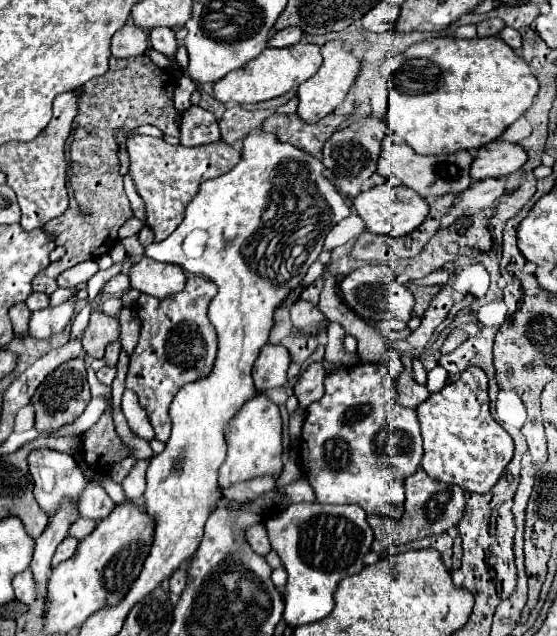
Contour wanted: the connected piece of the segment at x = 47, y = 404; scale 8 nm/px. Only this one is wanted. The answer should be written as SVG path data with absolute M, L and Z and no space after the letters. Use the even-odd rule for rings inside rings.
M73 358L65 364L61 364L61 368L53 370L37 388L37 392L33 394L33 408L35 408L35 428L39 432L53 432L57 428L61 428L63 424L73 422L89 404L91 400L91 392L89 392L89 384L87 384L87 372L85 372L85 360L83 358Z

